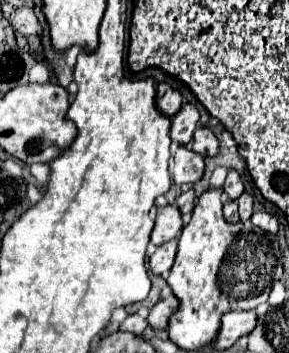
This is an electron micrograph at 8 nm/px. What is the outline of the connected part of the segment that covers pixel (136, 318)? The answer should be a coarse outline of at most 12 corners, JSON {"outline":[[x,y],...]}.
{"outline":[[132,313],[122,321],[122,331],[136,335],[148,327],[140,313]]}

